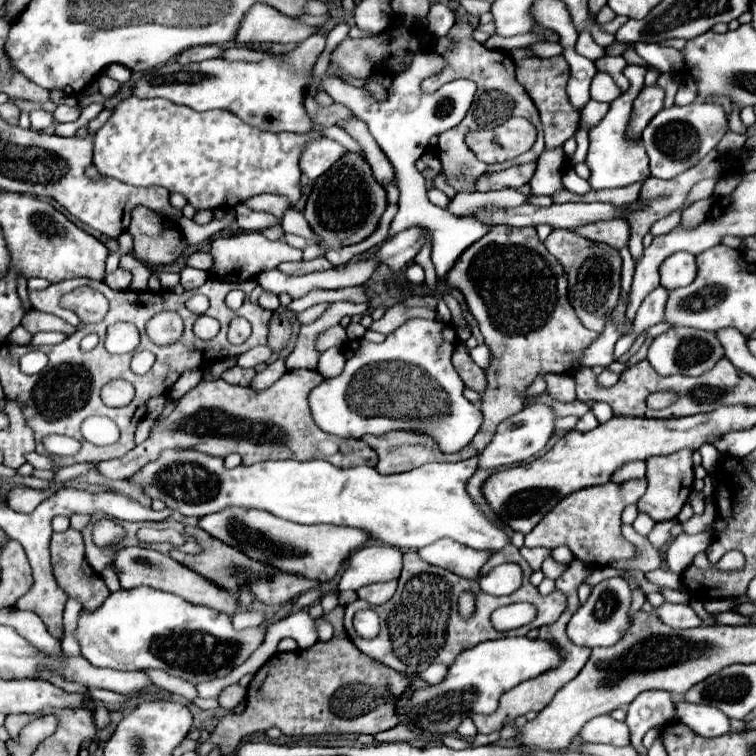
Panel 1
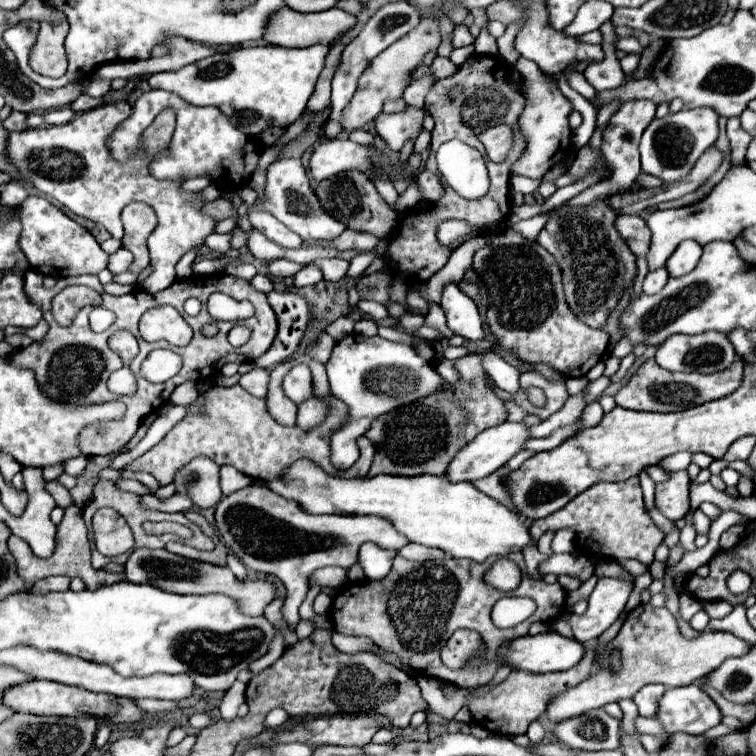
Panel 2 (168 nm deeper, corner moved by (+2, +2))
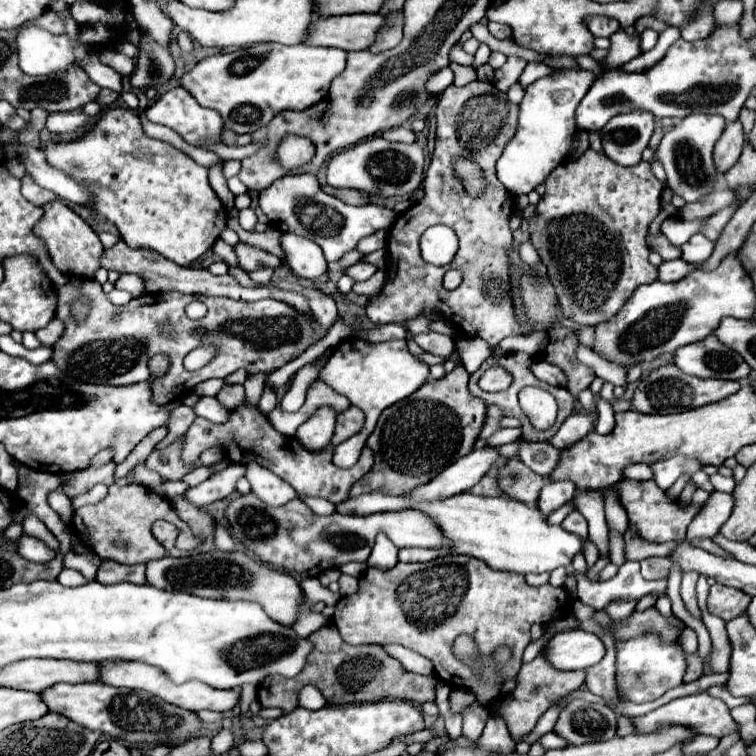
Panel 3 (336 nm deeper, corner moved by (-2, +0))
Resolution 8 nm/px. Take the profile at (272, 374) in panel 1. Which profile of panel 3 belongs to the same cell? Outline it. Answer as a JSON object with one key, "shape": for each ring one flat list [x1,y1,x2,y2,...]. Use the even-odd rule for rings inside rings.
{"shape":[[265,384,265,390,263,390,263,394,261,394,261,400,259,400,259,410,263,412,263,414,269,414,269,410,273,410,273,406,277,404,277,394,275,394,275,390,271,388,271,386,267,386]]}

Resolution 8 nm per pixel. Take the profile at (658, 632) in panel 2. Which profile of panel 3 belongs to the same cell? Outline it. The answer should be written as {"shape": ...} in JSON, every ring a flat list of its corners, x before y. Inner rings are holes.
{"shape":[[685,652,685,662,687,662,687,672,685,672,685,682,693,682,703,676,703,660,699,654,687,654]]}

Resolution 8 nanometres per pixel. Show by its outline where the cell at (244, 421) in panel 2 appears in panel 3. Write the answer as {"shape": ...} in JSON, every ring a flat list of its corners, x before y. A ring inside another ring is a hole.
{"shape":[[247,400,237,406,235,410,231,410,227,422,223,424,213,424,213,422,207,422,203,418,195,418,193,424,189,426,189,430,185,432,185,440,183,440,183,450,181,450,181,460,185,464,191,464,195,466,199,462,199,456,209,450,209,448,221,448,221,450,227,450,231,446,237,446,241,450,241,458,231,458,231,462,235,464,249,464,249,462,257,462,261,464,263,468,269,468,273,474,277,474,281,480,285,480,287,484,291,484,299,496,321,496,333,504,345,500,349,496,349,490,351,486,361,478,365,476,371,466,373,466,373,452,365,446,363,448,363,456,359,458,357,466,353,468,337,468,333,464,333,448,351,438,353,434,357,434,365,424,365,414,357,408,357,406,349,406,345,412,341,412,337,416,337,428,335,428,335,436,331,438,331,444,319,452,311,452,307,448,303,448,303,444,295,438,289,438,281,432,277,432,273,428,273,424,269,422,269,418,253,404,249,404]]}

